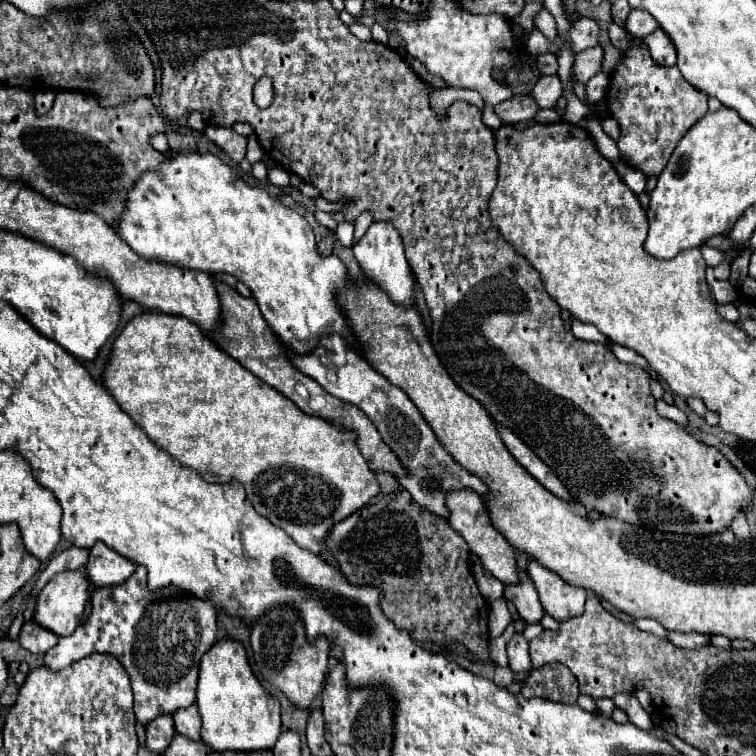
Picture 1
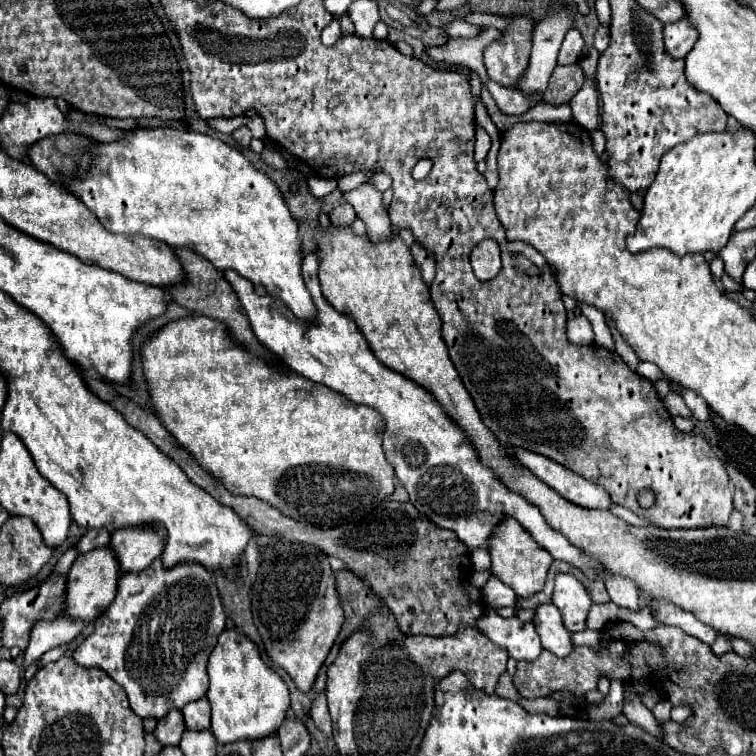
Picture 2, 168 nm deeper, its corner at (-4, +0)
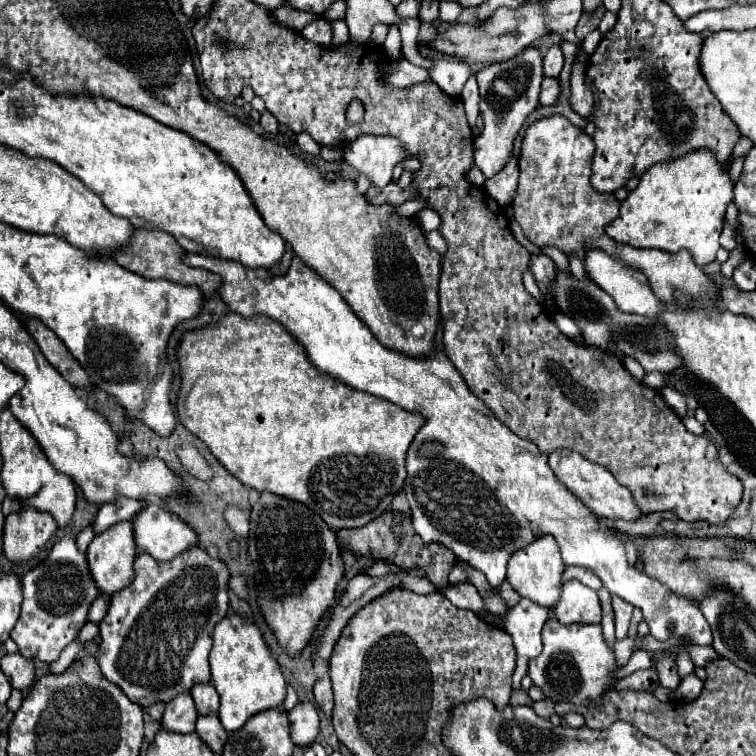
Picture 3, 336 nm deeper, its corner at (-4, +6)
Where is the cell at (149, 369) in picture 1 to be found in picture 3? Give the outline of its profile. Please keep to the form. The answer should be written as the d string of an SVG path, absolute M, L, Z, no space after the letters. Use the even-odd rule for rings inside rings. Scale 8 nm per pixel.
M230 312L230 314L222 316L216 326L186 332L186 336L178 348L178 360L180 360L180 368L182 368L182 390L180 390L180 400L178 400L178 416L180 416L182 424L210 448L210 452L216 456L216 460L232 476L236 476L248 488L254 488L258 492L268 490L268 492L298 500L302 504L310 506L316 514L320 514L322 520L330 528L366 526L368 522L372 522L374 518L384 514L388 510L388 506L392 504L394 496L402 490L404 480L406 480L408 444L412 444L416 432L424 426L424 416L406 412L388 400L368 396L366 392L356 392L354 388L348 388L346 384L332 380L332 376L324 376L324 372L320 372L318 368L312 368L312 362L308 360L308 356L304 356L304 348L296 342L296 338L282 324L268 320L268 316L244 318L240 314Z

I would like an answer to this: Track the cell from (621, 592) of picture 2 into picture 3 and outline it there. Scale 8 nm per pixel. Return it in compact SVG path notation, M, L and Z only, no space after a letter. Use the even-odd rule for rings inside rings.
M612 596L612 606L616 614L616 640L624 640L630 626L630 618L632 618L632 606L618 596Z

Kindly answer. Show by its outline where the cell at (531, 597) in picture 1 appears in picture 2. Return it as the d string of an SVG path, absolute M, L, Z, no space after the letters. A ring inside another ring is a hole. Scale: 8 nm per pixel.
M552 602L536 606L536 632L542 640L542 646L556 654L558 658L566 658L572 652L570 632L564 628L558 608Z

